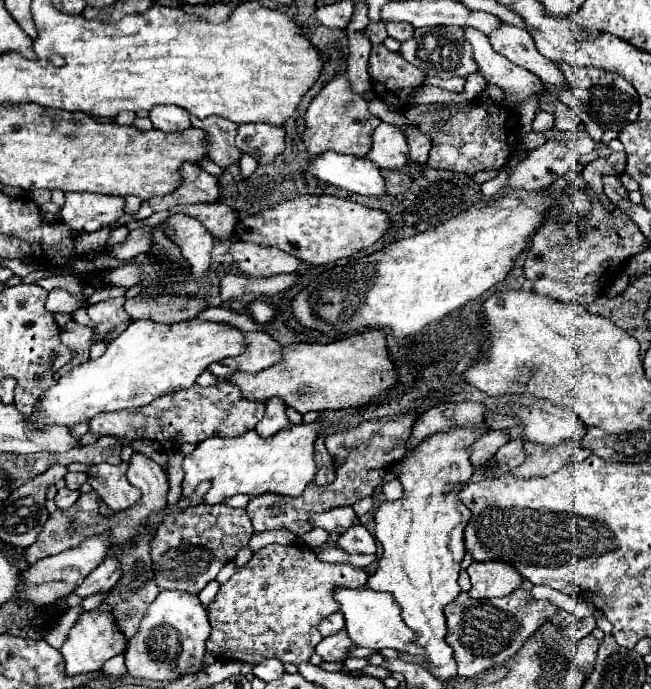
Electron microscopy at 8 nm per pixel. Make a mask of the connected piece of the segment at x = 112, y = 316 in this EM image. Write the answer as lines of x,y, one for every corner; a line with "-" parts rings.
124,296
122,298
110,298
98,304
92,304
88,308
88,316
92,318
94,326
98,328
98,336
110,332
112,328
120,328
124,330
132,320
130,316
124,312

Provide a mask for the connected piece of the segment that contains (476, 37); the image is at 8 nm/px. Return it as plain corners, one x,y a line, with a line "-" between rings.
464,26
464,36
472,46
474,62
478,64
478,72
486,78
488,84
500,86
502,90
512,92
516,102
522,102
530,94
540,94
542,82
538,76
532,76
525,68
510,62
502,54
498,54
492,46
486,34
480,30

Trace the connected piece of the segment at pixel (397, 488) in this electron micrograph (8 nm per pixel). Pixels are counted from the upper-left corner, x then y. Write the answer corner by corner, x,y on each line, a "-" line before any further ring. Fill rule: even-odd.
390,480
384,484
384,502
394,502
404,496
404,488
400,486
398,480

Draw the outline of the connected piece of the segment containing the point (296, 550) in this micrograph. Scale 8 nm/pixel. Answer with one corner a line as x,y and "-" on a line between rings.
270,544
252,554
250,562
240,568
226,584
220,586
208,608
212,634
206,650
216,660
238,660
258,664
266,658
280,662
308,662
316,644
322,640
318,624
340,604
332,598
334,588
366,586
368,572
352,564
320,562
308,546

